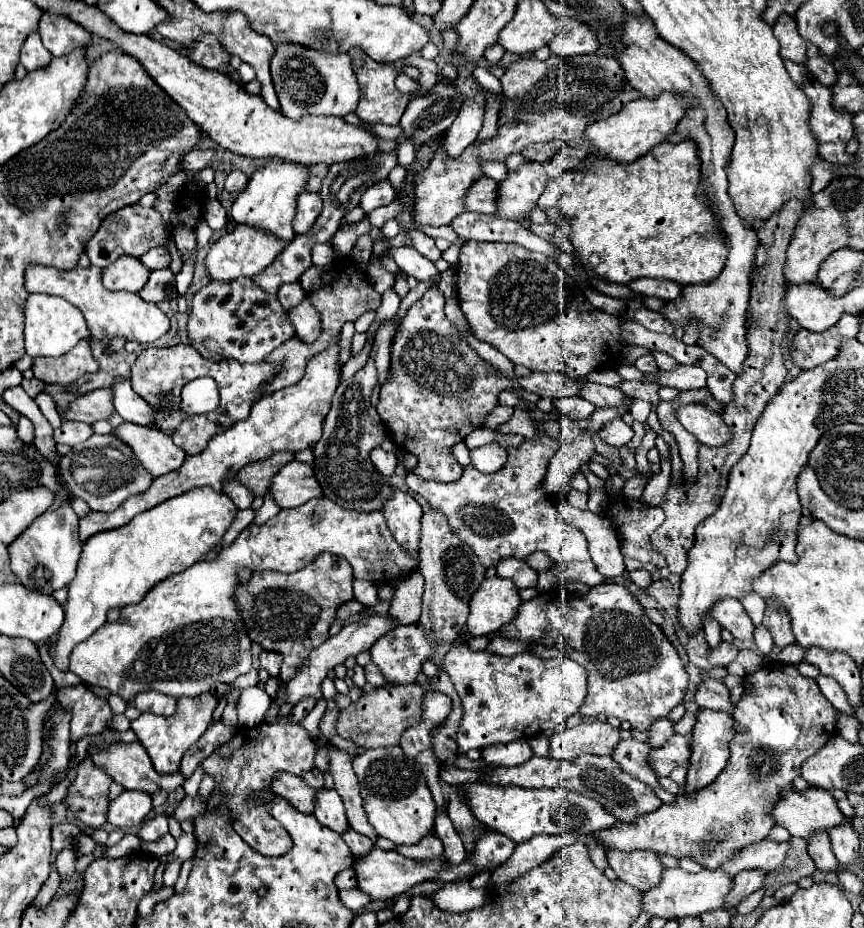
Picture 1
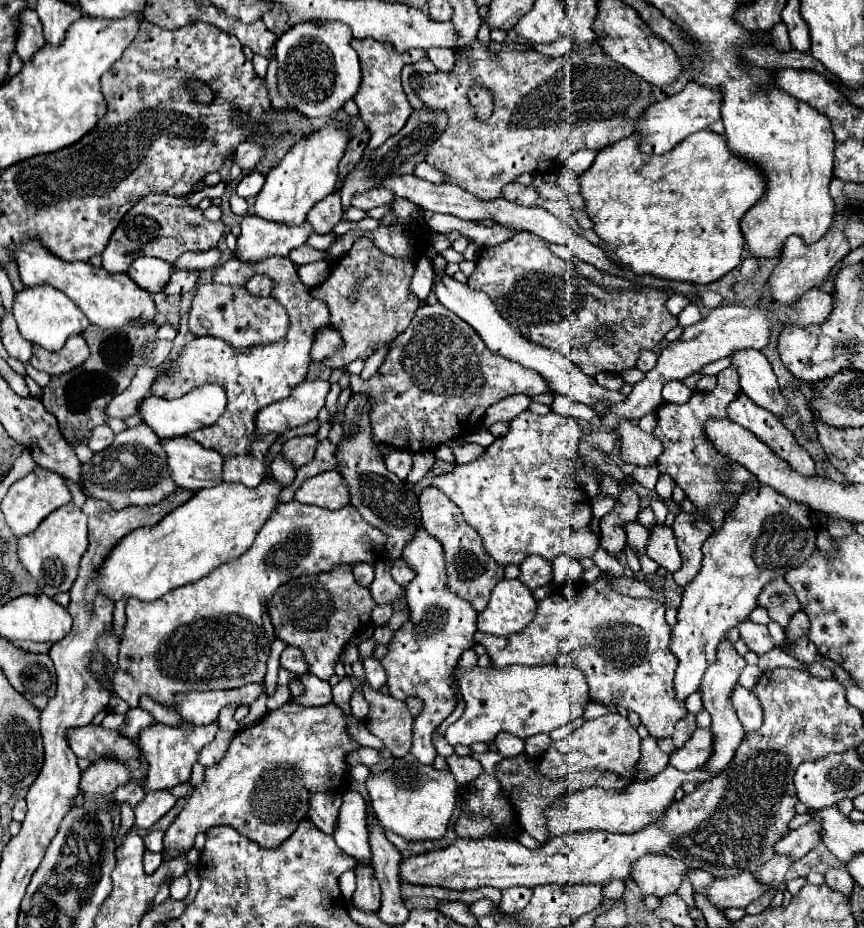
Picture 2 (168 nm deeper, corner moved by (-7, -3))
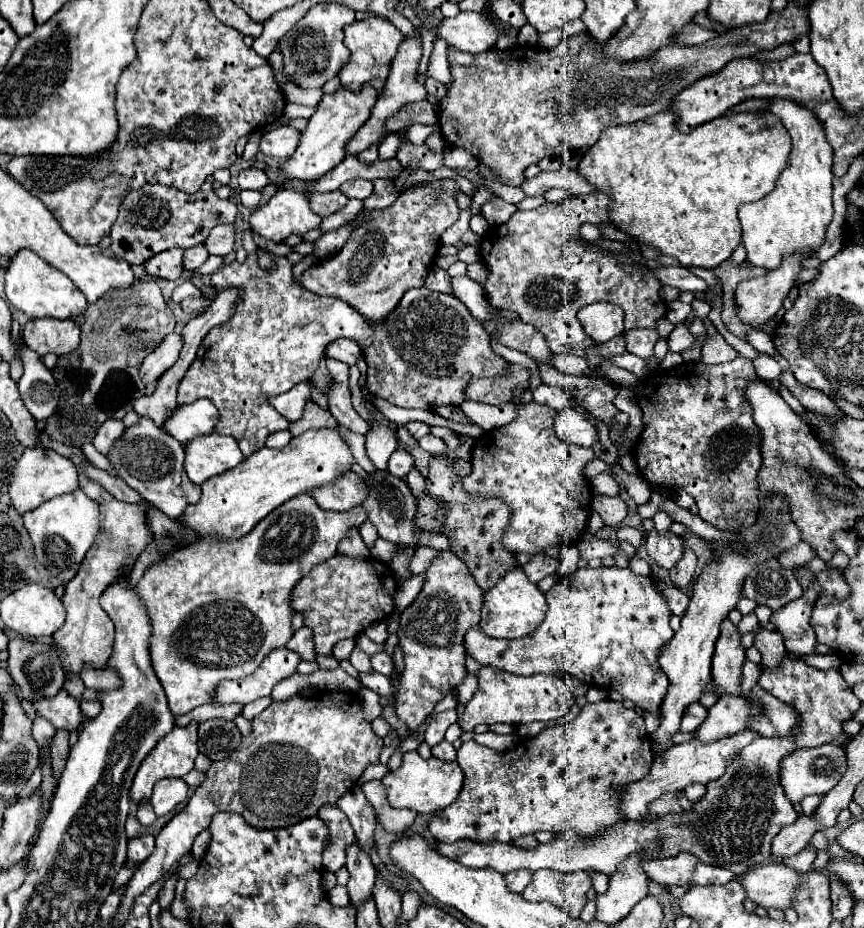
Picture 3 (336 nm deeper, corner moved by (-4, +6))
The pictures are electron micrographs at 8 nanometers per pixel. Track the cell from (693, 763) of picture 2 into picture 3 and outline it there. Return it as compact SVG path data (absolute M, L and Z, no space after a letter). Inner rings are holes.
M721 695L719 701L709 709L705 723L697 729L697 741L717 741L733 733L745 731L745 721L749 721L749 697L743 695Z

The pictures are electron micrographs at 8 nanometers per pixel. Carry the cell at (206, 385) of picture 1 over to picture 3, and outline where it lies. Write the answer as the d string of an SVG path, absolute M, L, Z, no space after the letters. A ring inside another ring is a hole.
M197 399L195 403L179 405L165 423L165 431L185 445L201 435L213 433L217 417L219 413L209 399Z

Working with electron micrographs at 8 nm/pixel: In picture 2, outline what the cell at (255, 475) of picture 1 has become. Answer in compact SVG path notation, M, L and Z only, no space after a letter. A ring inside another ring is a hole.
M300 436L300 438L290 438L282 444L282 452L284 458L288 458L288 462L292 462L296 468L312 462L314 458L314 450L316 450L318 440L314 436Z

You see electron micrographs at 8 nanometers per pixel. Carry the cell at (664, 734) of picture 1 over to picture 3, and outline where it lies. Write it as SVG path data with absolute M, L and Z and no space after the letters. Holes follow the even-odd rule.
M693 703L687 707L683 721L681 721L681 731L695 731L707 717L707 709L701 703Z

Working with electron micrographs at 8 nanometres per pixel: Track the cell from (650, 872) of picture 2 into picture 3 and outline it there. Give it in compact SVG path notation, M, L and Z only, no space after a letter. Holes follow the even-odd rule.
M679 853L675 857L645 861L643 869L647 871L651 881L657 881L661 885L691 885L693 869L697 863L697 857L689 853Z

